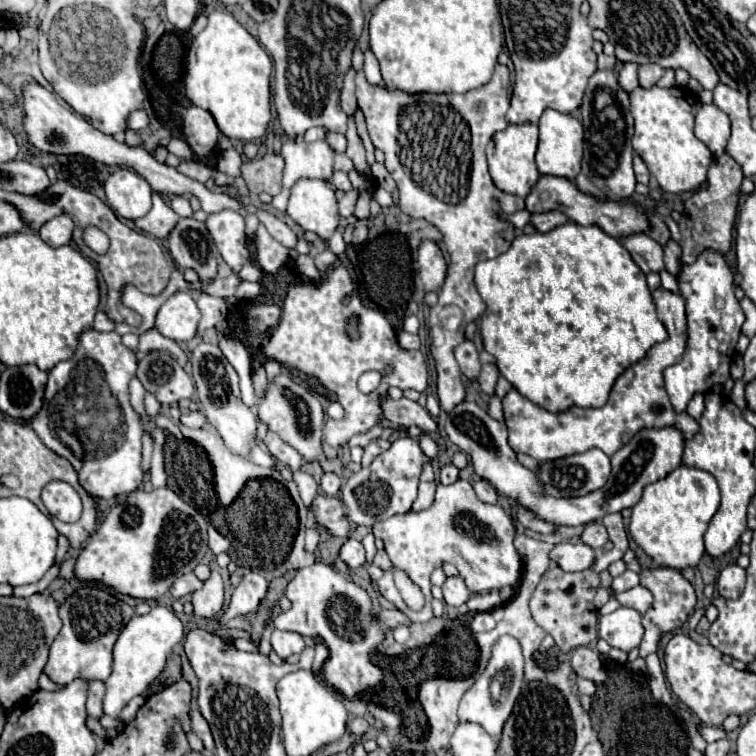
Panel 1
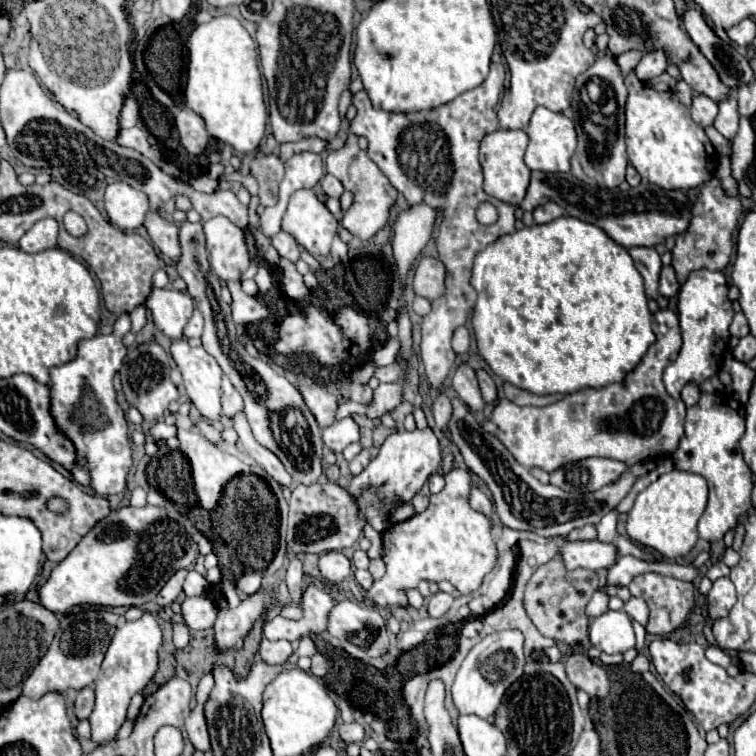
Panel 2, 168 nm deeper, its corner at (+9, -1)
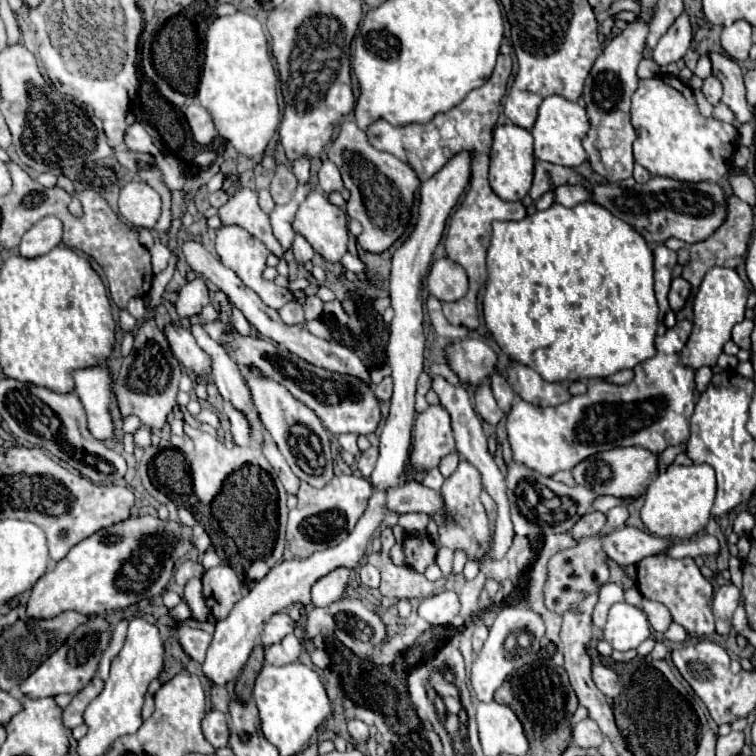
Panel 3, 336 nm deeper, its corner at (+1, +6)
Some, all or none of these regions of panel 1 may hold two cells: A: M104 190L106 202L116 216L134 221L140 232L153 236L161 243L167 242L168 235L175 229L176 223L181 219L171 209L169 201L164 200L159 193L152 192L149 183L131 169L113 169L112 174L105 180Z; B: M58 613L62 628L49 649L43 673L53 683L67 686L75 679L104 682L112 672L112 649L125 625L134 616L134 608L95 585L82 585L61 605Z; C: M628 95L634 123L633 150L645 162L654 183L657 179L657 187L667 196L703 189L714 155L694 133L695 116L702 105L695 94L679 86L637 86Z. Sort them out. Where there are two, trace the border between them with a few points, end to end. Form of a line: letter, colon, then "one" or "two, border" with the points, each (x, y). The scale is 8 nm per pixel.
A: two, border (152, 192), (149, 210), (134, 221)
B: one
C: one

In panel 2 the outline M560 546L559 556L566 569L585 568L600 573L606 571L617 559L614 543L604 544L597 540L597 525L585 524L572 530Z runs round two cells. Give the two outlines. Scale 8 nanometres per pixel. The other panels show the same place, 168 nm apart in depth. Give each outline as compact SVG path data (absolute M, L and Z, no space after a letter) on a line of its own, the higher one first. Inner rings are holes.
M585 524L581 528L576 528L572 530L565 540L570 541L590 541L597 539L597 525Z
M566 540L560 546L559 556L566 569L574 571L585 568L600 573L606 571L617 559L614 543L604 544L596 540L570 541Z

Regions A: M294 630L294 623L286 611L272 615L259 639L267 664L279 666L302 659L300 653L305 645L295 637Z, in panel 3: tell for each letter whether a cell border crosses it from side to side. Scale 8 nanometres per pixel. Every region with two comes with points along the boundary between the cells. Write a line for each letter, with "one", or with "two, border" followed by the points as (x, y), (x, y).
A: two, border (292, 633), (286, 634), (278, 642), (270, 644), (265, 649)

